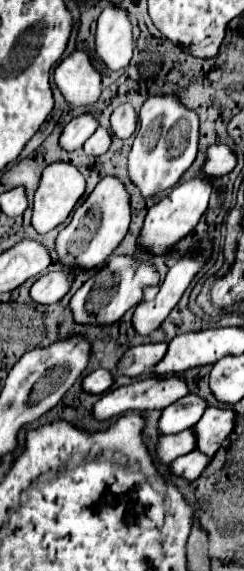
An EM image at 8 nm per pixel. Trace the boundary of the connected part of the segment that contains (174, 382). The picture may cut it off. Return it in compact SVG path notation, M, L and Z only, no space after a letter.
M148 378L102 394L92 408L92 416L96 420L110 420L130 410L162 410L186 394L188 386L182 378Z

